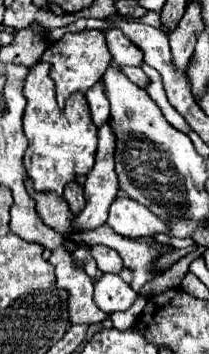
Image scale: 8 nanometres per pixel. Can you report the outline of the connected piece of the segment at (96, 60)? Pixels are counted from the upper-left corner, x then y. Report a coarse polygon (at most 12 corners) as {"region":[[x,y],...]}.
{"region":[[102,32],[46,48],[58,104],[86,94],[112,64]]}

